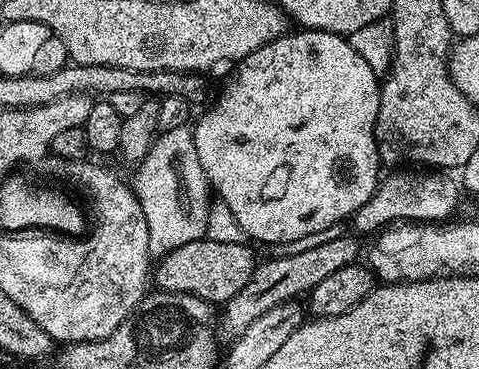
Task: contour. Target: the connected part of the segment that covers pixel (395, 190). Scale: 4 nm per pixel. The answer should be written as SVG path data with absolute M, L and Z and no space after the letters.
M394 172L379 181L370 198L372 224L376 230L395 222L442 222L456 208L462 190L459 181L446 172Z

